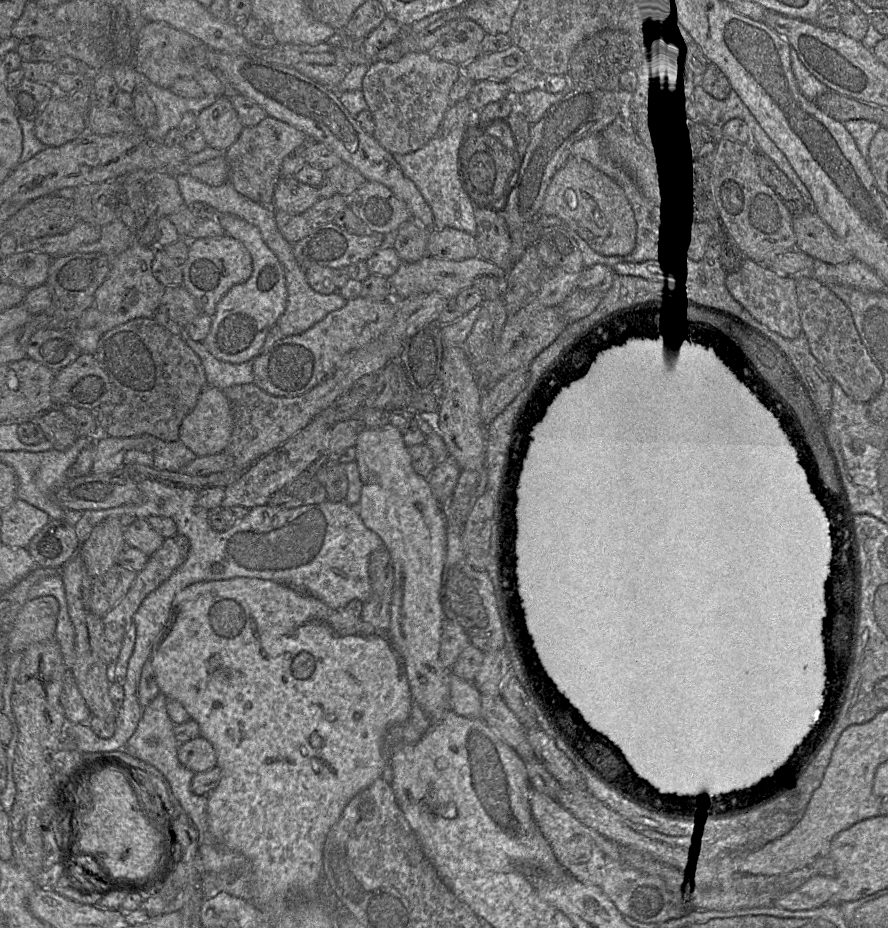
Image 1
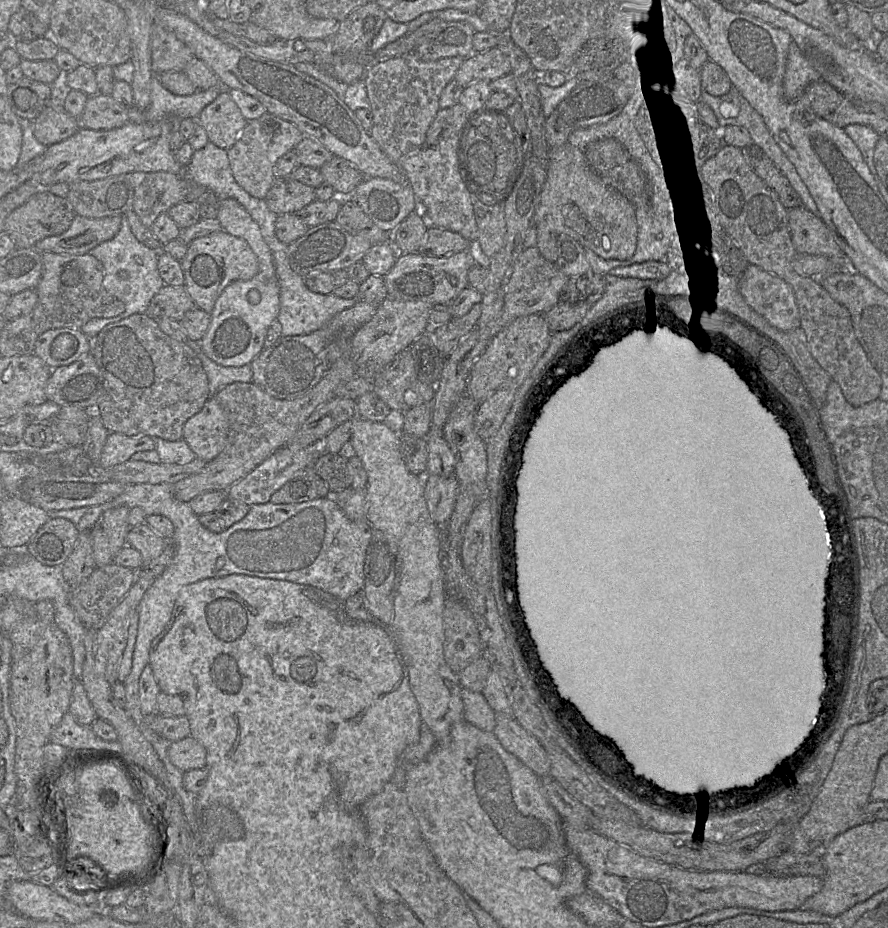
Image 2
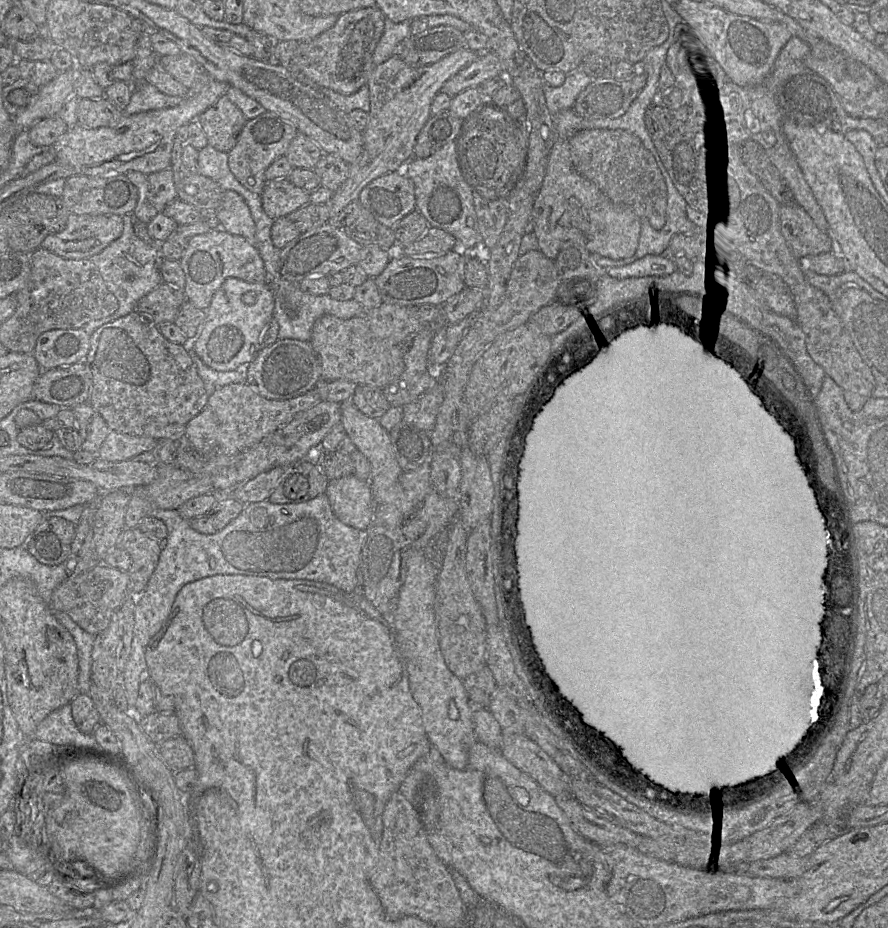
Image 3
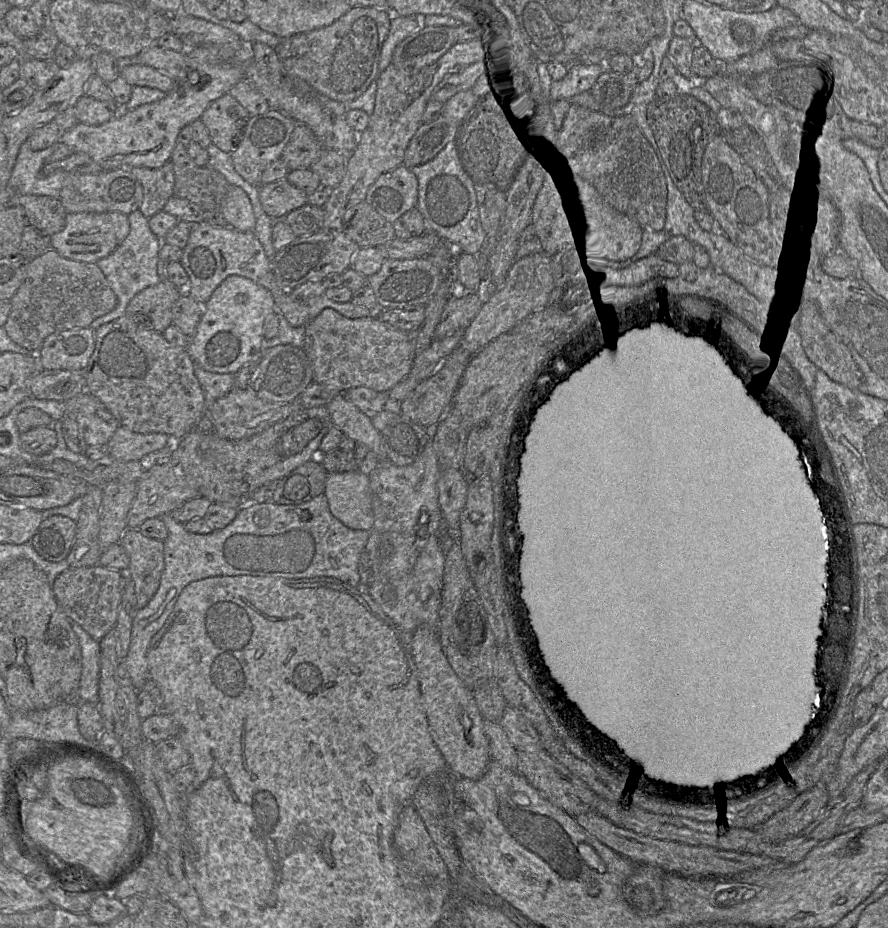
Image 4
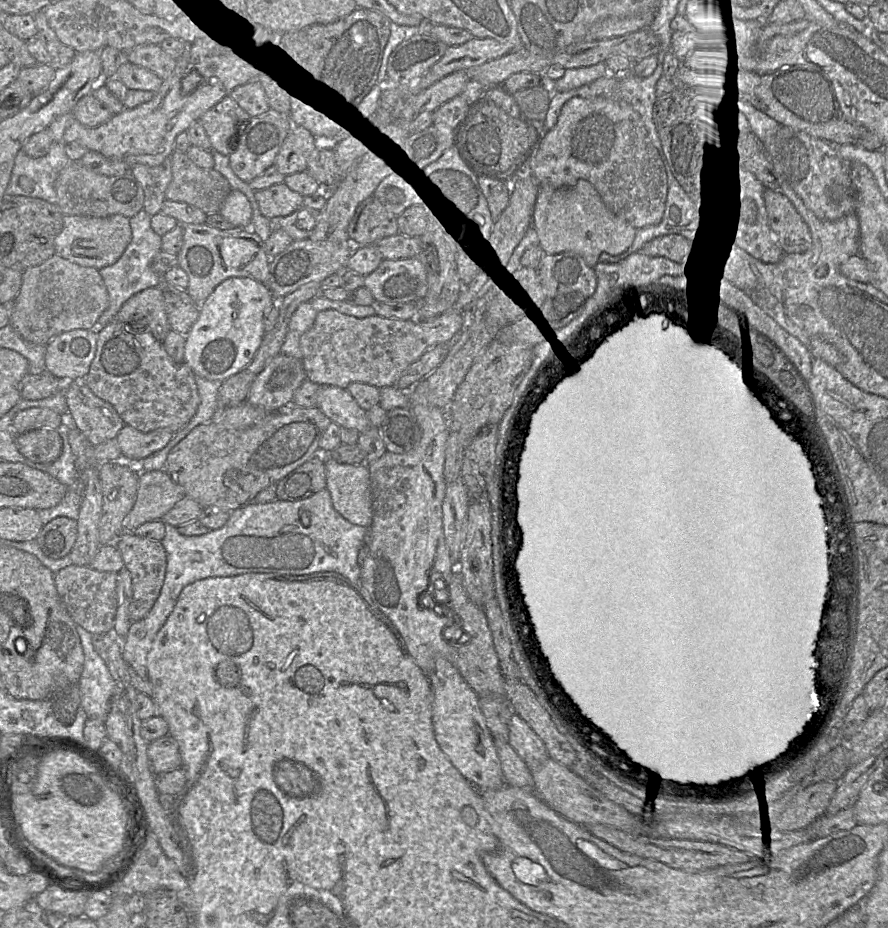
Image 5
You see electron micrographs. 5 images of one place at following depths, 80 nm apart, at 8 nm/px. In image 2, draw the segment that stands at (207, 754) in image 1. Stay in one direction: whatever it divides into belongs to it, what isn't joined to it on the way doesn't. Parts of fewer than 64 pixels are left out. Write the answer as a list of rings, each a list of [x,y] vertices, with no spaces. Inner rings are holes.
[[[192,736],[171,742],[168,757],[171,763],[183,772],[206,768],[206,749]]]

